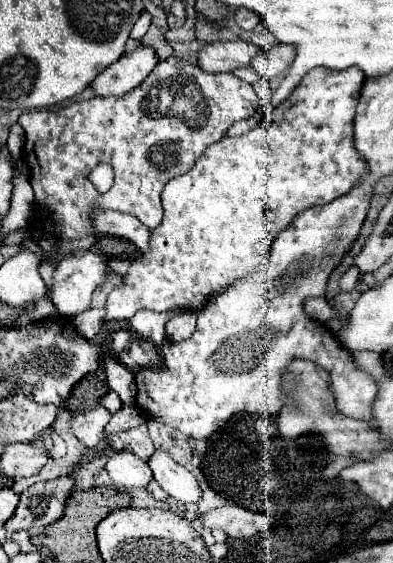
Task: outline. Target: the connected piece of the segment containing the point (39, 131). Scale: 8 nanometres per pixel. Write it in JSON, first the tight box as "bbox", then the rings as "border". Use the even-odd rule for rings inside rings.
{"bbox":[18,57,258,241],"border":[[[168,57],[160,61],[134,91],[126,93],[126,97],[92,97],[66,107],[22,113],[18,119],[26,133],[22,161],[30,167],[34,201],[48,213],[48,219],[38,219],[36,215],[34,225],[58,239],[76,241],[94,235],[92,213],[96,209],[112,209],[138,217],[150,229],[158,227],[164,213],[160,201],[164,185],[170,179],[190,171],[208,145],[220,141],[234,123],[252,117],[256,109],[258,97],[254,87],[234,73],[208,75],[198,65],[178,57]],[[152,99],[160,99],[156,109],[150,107]],[[100,163],[108,163],[114,169],[114,185],[108,193],[98,193],[88,179],[90,171]]]}

